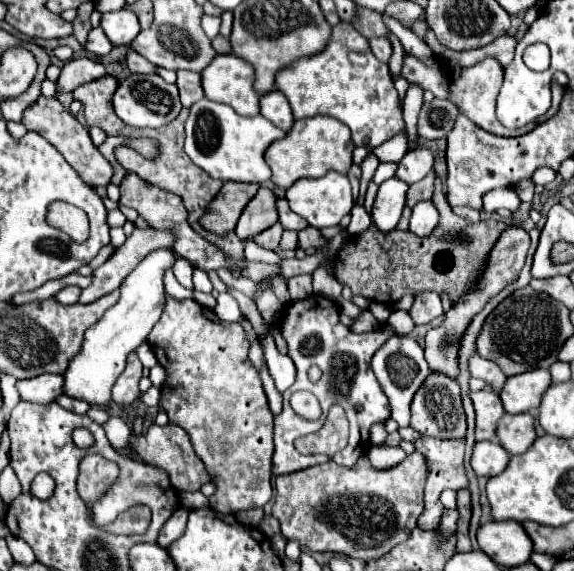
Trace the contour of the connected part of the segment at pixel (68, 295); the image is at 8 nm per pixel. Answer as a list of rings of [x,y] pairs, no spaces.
[[[76,287],[62,289],[62,293],[56,295],[56,299],[58,299],[62,305],[74,305],[74,303],[78,303],[78,297],[80,297],[80,289],[76,289]]]

